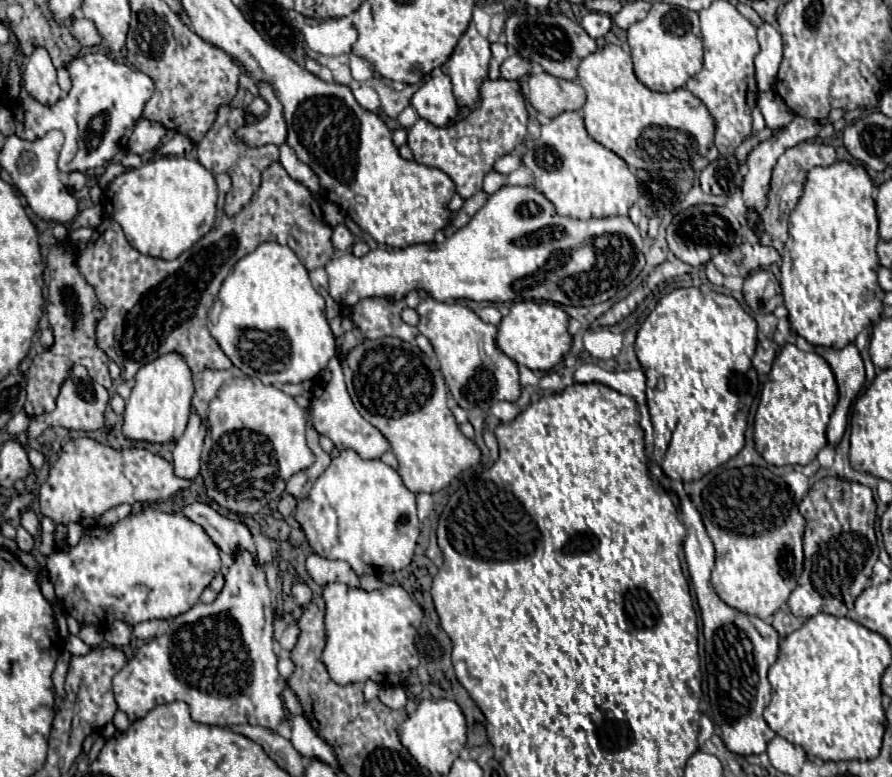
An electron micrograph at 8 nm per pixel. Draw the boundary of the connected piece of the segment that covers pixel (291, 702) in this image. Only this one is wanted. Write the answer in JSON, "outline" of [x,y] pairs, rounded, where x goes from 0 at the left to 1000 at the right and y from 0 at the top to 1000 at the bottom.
{"outline":[[[320,883],[320,888],[317,888],[317,903],[320,903],[320,909],[322,909],[322,914],[326,916],[326,919],[337,919],[337,906],[335,906],[335,901],[333,901],[333,896]]]}

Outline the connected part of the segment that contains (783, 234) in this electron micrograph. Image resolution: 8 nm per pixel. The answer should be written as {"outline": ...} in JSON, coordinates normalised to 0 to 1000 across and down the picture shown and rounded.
{"outline":[[[896,183],[893,188],[880,193],[880,198],[873,203],[873,208],[867,216],[867,229],[864,229],[864,250],[862,250],[862,265],[860,270],[853,275],[855,283],[855,299],[853,299],[853,309],[860,311],[862,317],[869,317],[871,322],[878,322],[878,311],[882,309],[882,286],[885,286],[885,275],[891,268],[893,257],[898,255],[898,242],[902,237],[902,227],[909,216],[914,214],[929,214],[934,211],[936,203],[936,193],[934,188],[927,185],[918,185],[918,183]]]}

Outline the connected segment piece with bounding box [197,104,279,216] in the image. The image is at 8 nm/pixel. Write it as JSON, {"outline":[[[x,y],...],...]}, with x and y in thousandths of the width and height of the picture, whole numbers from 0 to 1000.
{"outline":[[[257,134],[248,136],[243,142],[243,152],[241,160],[237,162],[237,167],[230,172],[230,178],[221,185],[221,206],[239,224],[257,224],[259,227],[259,245],[254,247],[252,255],[252,275],[254,278],[263,278],[268,275],[281,257],[281,252],[286,250],[286,245],[293,237],[293,221],[304,214],[308,206],[313,206],[313,193],[308,196],[306,188],[290,188],[290,190],[281,190],[275,183],[270,183],[266,178],[266,165],[277,160],[277,147],[272,139],[261,139]]]}

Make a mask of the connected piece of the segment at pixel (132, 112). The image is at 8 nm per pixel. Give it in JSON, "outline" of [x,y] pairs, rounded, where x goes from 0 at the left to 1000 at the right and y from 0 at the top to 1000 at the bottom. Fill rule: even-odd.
{"outline":[[[104,67],[84,75],[77,85],[77,98],[82,106],[82,113],[73,126],[68,126],[59,136],[44,134],[35,124],[24,124],[15,149],[17,149],[17,165],[19,175],[39,180],[50,175],[55,167],[68,167],[73,175],[68,201],[66,201],[66,219],[77,224],[82,219],[98,221],[100,216],[113,216],[118,208],[122,208],[131,196],[138,196],[142,190],[142,180],[154,162],[154,154],[160,149],[160,136],[172,121],[172,103],[156,93],[147,90],[140,82],[131,82],[118,69]],[[118,147],[118,165],[113,170],[102,167],[100,157],[109,149]]]}

